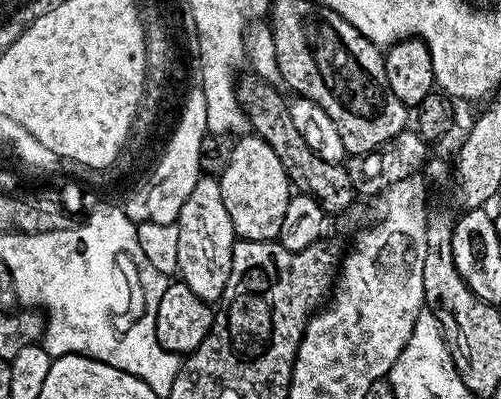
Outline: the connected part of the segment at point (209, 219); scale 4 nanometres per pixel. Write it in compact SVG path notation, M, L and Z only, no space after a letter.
M202 175L195 190L191 190L191 198L183 202L183 210L176 223L179 226L177 272L180 279L191 286L191 290L195 290L201 300L220 301L231 274L231 250L235 239L231 214L227 214L227 206L223 206L220 179Z

